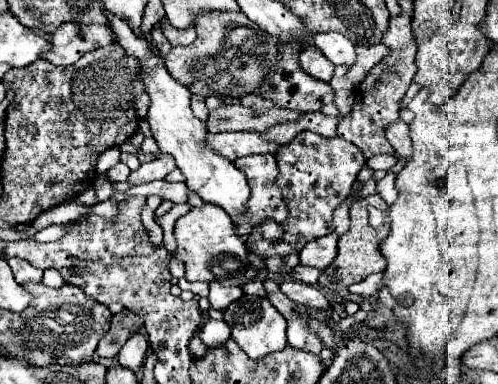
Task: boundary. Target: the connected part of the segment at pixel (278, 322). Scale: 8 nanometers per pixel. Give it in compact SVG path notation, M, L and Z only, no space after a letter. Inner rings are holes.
M243 294L241 300L235 300L233 304L229 304L227 310L223 310L225 322L231 328L231 338L247 352L249 358L257 360L263 358L271 352L283 350L287 346L287 336L285 336L285 318L277 312L277 308L261 296L251 296L251 294Z

